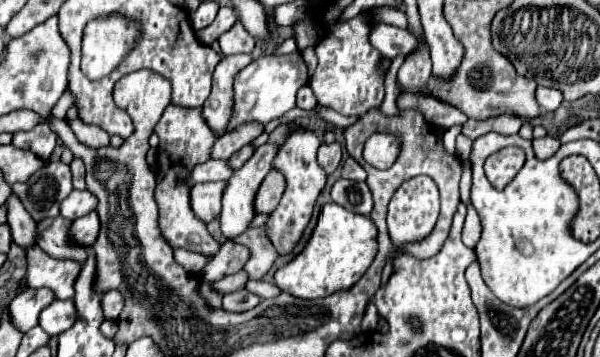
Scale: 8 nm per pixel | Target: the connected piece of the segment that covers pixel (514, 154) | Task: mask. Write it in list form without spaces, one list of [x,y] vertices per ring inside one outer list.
[[[509,146],[487,158],[485,174],[495,188],[503,188],[505,184],[509,184],[515,178],[515,174],[521,170],[523,162],[525,162],[523,150],[517,146]]]

